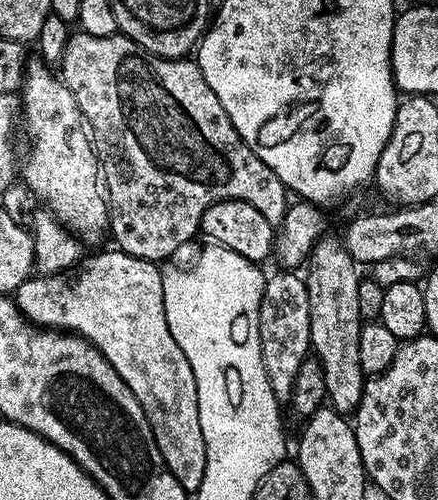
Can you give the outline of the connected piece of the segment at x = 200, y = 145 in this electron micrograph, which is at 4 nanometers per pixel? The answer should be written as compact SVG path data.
M78 29L62 51L61 67L61 78L76 97L98 158L110 205L109 234L118 242L117 250L132 257L163 261L199 234L204 209L216 201L244 201L275 225L286 216L286 186L242 140L193 58L161 59L148 55L121 33L97 39Z

